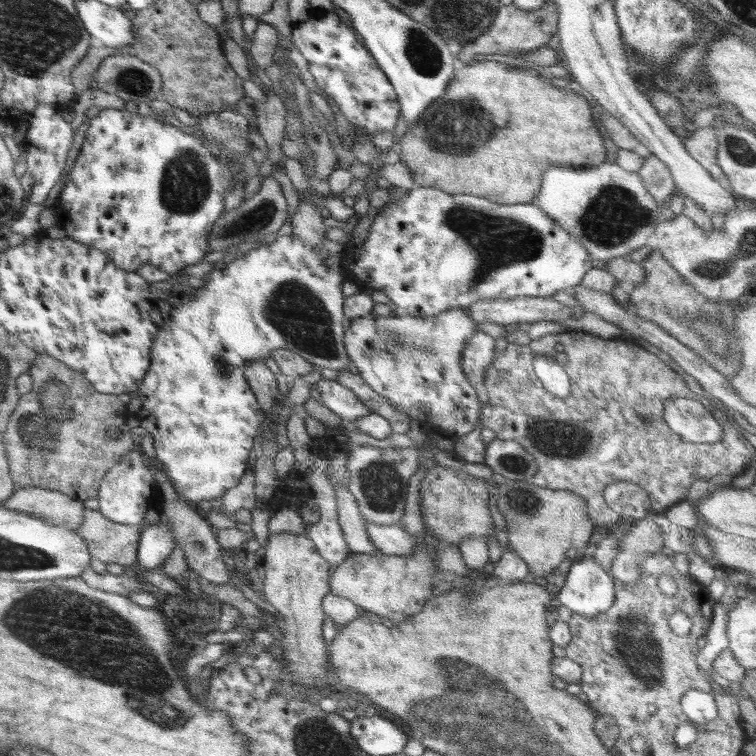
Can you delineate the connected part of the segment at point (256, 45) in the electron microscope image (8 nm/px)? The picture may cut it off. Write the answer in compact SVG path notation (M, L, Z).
M258 22L258 26L251 37L251 56L254 62L265 71L275 62L276 48L280 43L277 30L267 22Z

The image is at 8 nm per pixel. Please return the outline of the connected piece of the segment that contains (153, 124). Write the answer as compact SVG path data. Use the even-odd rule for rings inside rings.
M111 108L101 110L97 116L90 121L90 126L86 131L86 137L80 149L74 166L68 174L68 181L65 182L63 190L58 199L58 225L66 234L68 238L80 242L94 248L101 250L116 264L125 271L136 271L143 264L148 264L160 268L168 274L176 275L182 273L183 268L186 266L194 266L204 261L204 256L210 254L210 247L208 247L208 232L210 226L222 216L224 212L223 199L224 195L228 193L228 189L236 183L236 174L232 174L230 168L226 168L224 162L220 162L218 157L210 153L209 149L204 147L202 141L195 138L194 135L187 134L178 127L165 123L164 121L157 120L156 116L142 116L130 113L125 108L120 110Z

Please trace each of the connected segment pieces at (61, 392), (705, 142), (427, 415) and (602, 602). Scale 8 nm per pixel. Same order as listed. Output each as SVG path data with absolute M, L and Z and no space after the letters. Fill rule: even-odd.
M46 353L38 354L27 373L33 380L33 388L28 394L20 395L19 403L10 416L8 430L2 436L14 485L18 488L36 486L57 490L79 501L97 498L100 483L108 470L120 463L120 459L138 445L138 437L126 425L131 416L127 406L119 400L117 394L96 392L85 375ZM112 425L123 429L118 440L110 440L107 435Z
M709 126L704 128L695 128L691 136L682 138L683 145L709 173L724 187L724 190L733 192L733 188L720 168L717 161L717 137L716 128L718 126Z
M455 308L448 309L436 316L422 316L417 317L414 315L394 315L389 317L379 316L373 314L372 312L368 315L364 315L360 318L351 319L350 327L345 331L343 336L343 343L345 344L345 349L349 360L356 365L360 376L368 383L368 386L380 394L381 398L384 398L388 403L391 404L391 407L395 407L400 413L403 413L409 417L413 423L418 425L425 426L428 430L434 430L435 428L441 428L446 432L452 432L459 437L467 435L468 433L474 430L474 427L478 425L479 414L481 411L481 402L478 397L478 388L472 387L472 383L468 381L468 377L464 375L462 371L462 350L466 346L466 340L472 338L474 334L478 333L478 321L474 321L470 315L466 314L466 309Z
M581 554L573 561L564 586L557 591L556 604L586 617L608 610L615 599L611 574L592 555Z

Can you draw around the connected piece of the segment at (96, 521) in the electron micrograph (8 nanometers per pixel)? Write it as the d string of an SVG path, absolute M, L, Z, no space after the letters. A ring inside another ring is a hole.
M86 508L84 522L74 529L87 541L90 558L104 563L136 564L137 542L142 535L143 522L137 525L108 520L99 510Z

